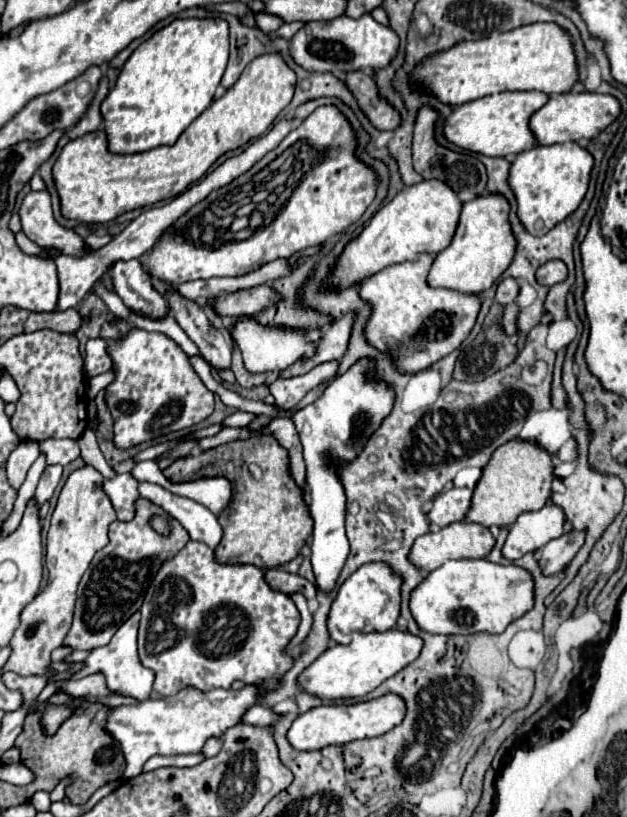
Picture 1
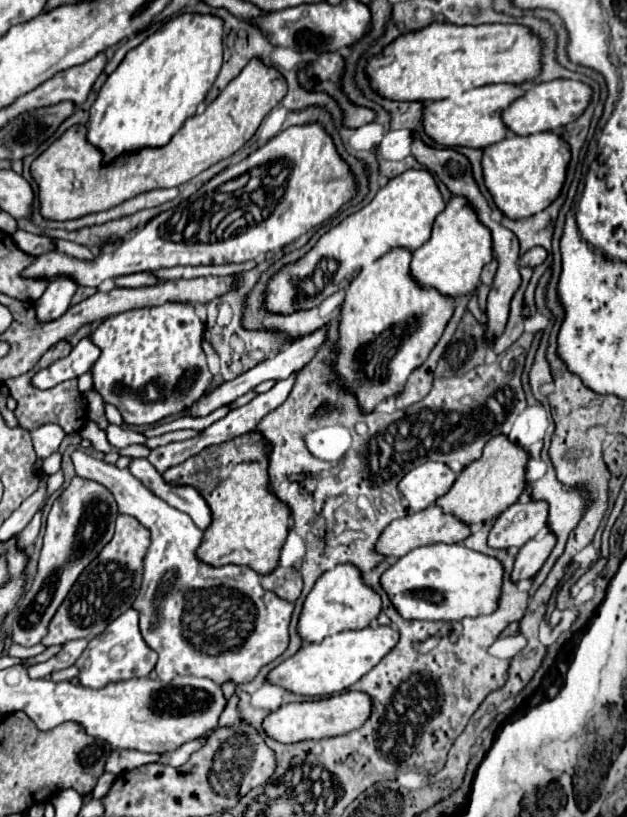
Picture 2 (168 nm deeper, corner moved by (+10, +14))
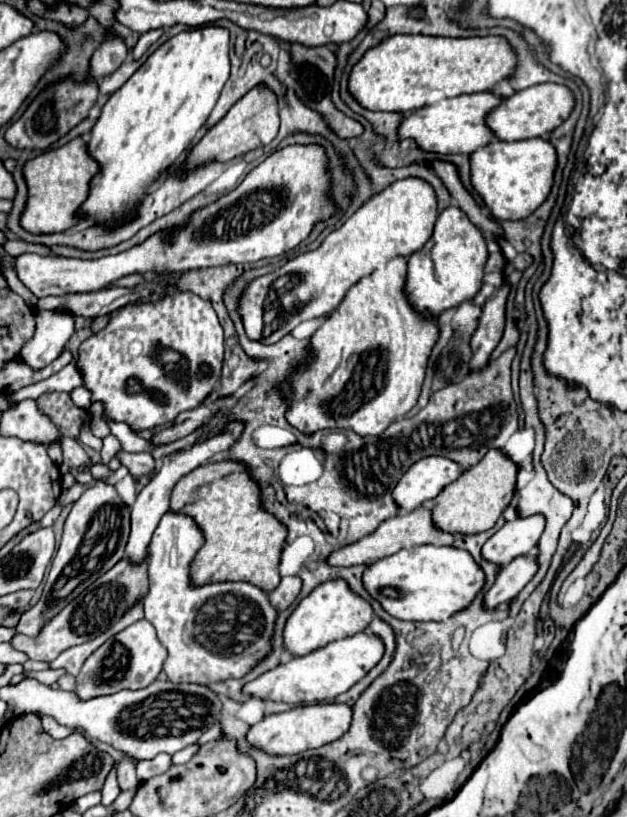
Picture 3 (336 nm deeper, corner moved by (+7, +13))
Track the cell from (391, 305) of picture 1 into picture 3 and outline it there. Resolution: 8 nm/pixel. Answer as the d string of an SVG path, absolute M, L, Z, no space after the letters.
M394 257L384 267L350 287L340 307L330 313L330 317L310 337L308 361L296 367L288 377L290 397L286 421L292 427L304 435L324 429L352 429L360 437L376 437L396 417L404 417L416 405L428 357L438 339L438 327L434 319L428 319L412 309L404 293L404 283L406 259Z

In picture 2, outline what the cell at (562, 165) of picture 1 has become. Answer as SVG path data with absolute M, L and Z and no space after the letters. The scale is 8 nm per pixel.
M539 132L531 136L509 134L505 140L483 150L485 186L507 218L529 218L545 210L559 196L567 178L569 160L569 144L555 132Z

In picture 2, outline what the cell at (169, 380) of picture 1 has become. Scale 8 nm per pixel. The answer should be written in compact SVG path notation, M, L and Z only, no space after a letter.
M167 302L163 306L115 314L103 320L101 326L91 334L91 340L101 348L101 356L91 368L93 388L103 396L105 402L113 404L121 412L125 424L145 426L155 424L171 414L181 414L205 394L207 386L213 380L211 372L207 370L205 354L201 350L201 334L203 322L191 304Z

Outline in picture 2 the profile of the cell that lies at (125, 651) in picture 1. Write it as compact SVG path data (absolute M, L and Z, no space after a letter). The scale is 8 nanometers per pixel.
M129 608L123 612L117 620L113 620L105 632L89 640L87 648L75 662L79 668L79 682L81 686L87 688L103 688L111 682L121 682L121 680L131 680L131 678L141 678L147 676L157 662L157 654L145 646L139 626L137 626L137 610Z

